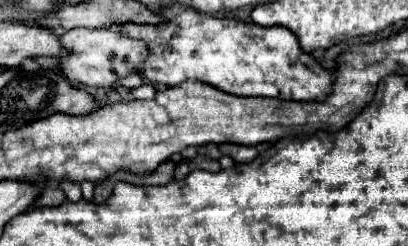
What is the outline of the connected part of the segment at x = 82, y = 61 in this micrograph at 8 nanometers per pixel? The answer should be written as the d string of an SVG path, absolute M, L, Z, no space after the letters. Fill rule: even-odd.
M112 28L68 30L62 34L62 44L70 50L70 56L60 62L62 72L70 80L76 80L88 86L114 86L116 80L138 72L142 62L150 56L150 50L144 40L130 38L128 34L112 30Z

